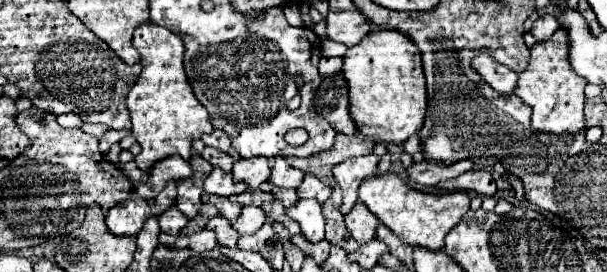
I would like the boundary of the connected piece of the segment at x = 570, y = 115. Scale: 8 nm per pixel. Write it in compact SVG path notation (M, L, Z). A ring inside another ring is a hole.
M565 32L559 33L559 40L556 37L543 43L535 43L531 49L531 59L529 67L519 73L517 89L515 95L523 99L533 109L531 115L531 125L533 129L541 133L551 133L551 135L565 135L565 133L579 133L585 129L583 121L583 89L587 81L579 77L571 65L569 65L569 49L567 49L568 38ZM557 40L557 41L556 41Z

